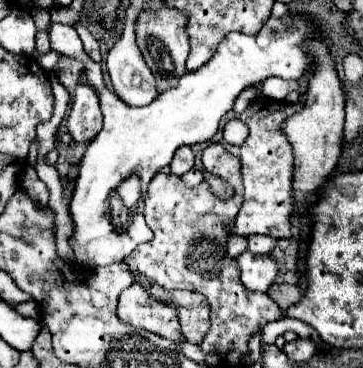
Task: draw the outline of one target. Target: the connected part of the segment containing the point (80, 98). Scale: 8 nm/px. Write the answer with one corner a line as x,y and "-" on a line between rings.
79,83
73,95
71,113
67,117
67,127
75,143
89,143
103,125
103,115
99,109
99,95
87,83

